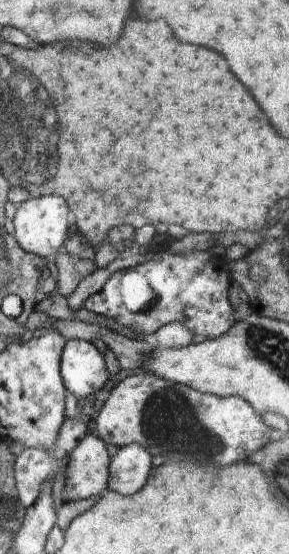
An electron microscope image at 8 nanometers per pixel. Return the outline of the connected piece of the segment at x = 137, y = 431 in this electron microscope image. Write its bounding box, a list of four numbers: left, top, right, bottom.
[95,372,272,465]

